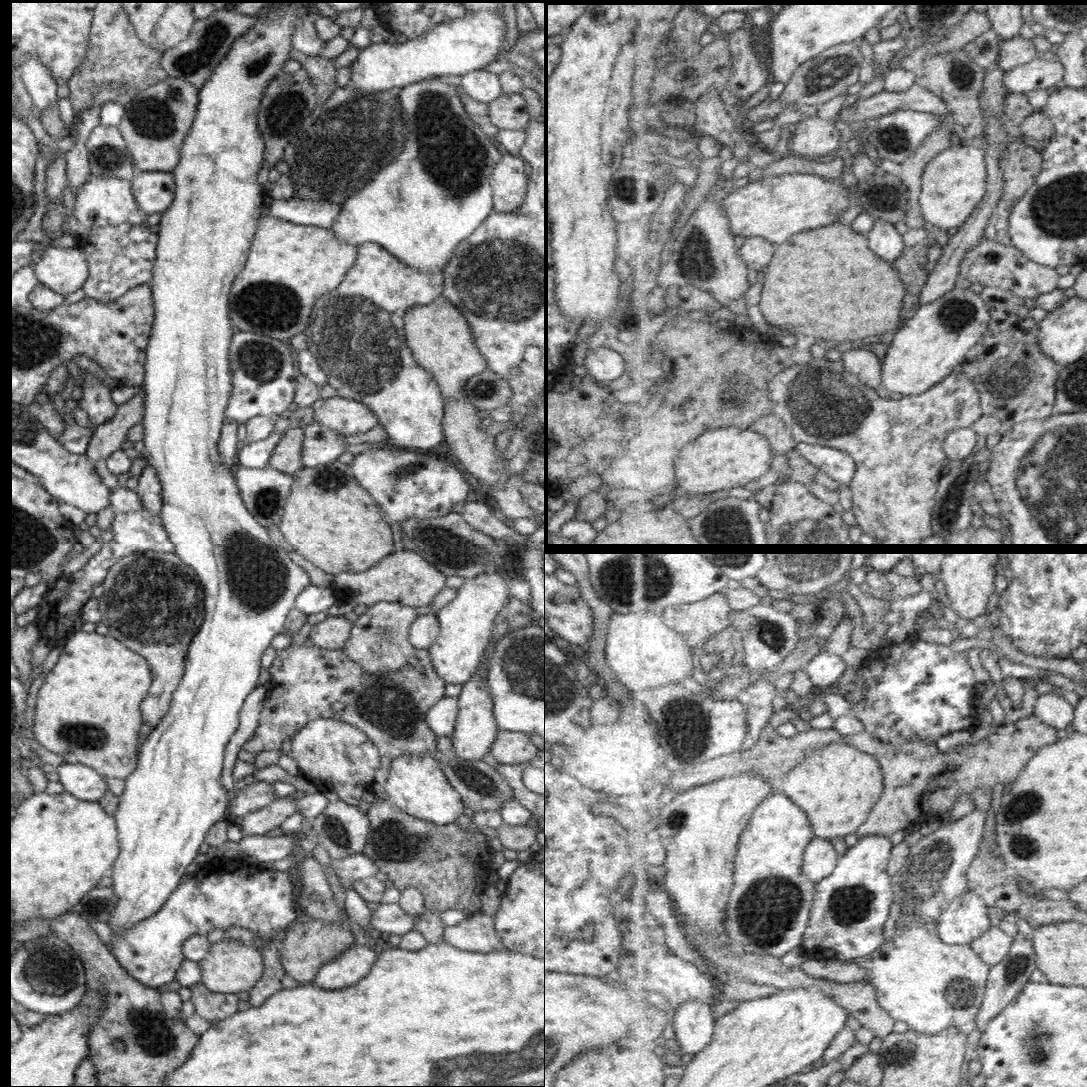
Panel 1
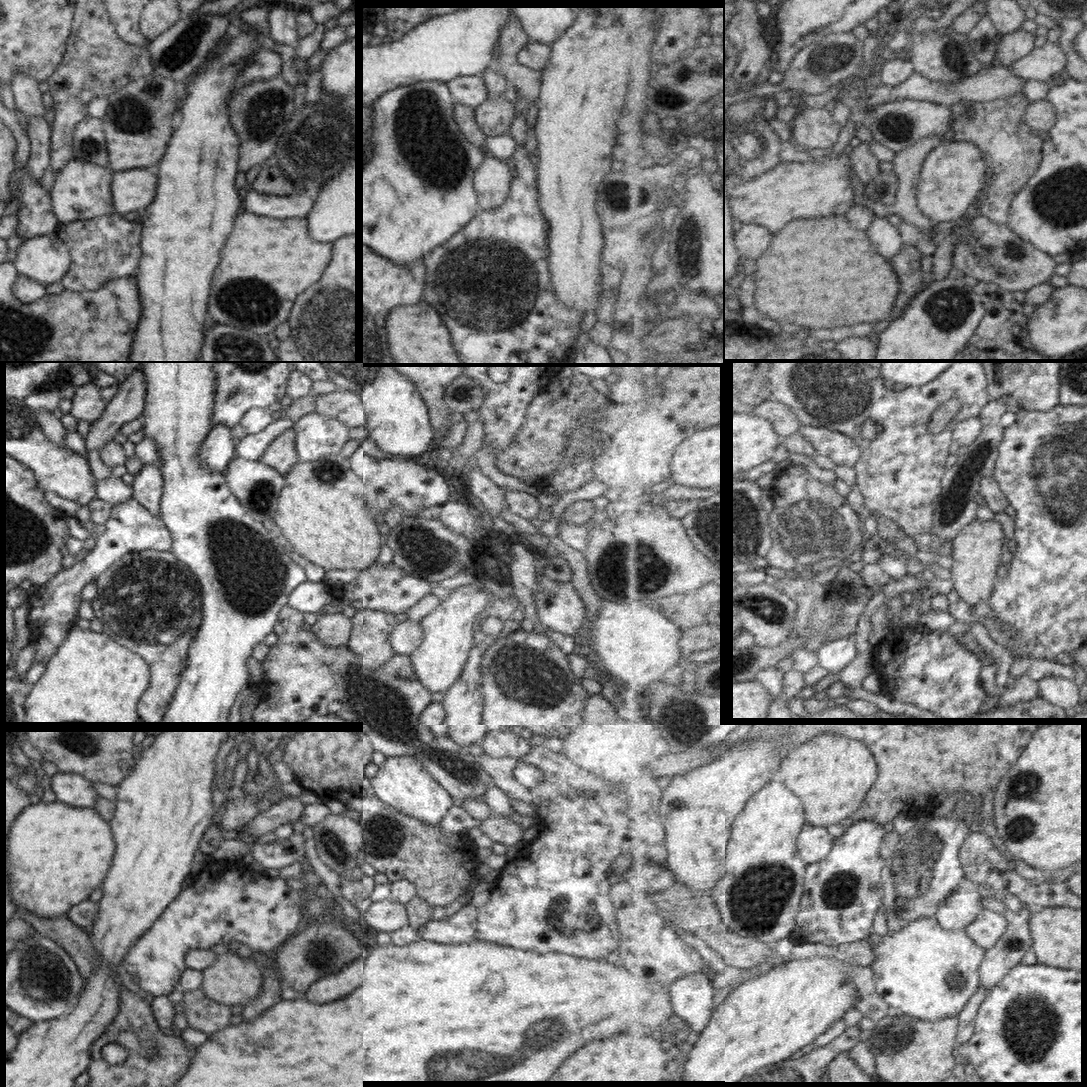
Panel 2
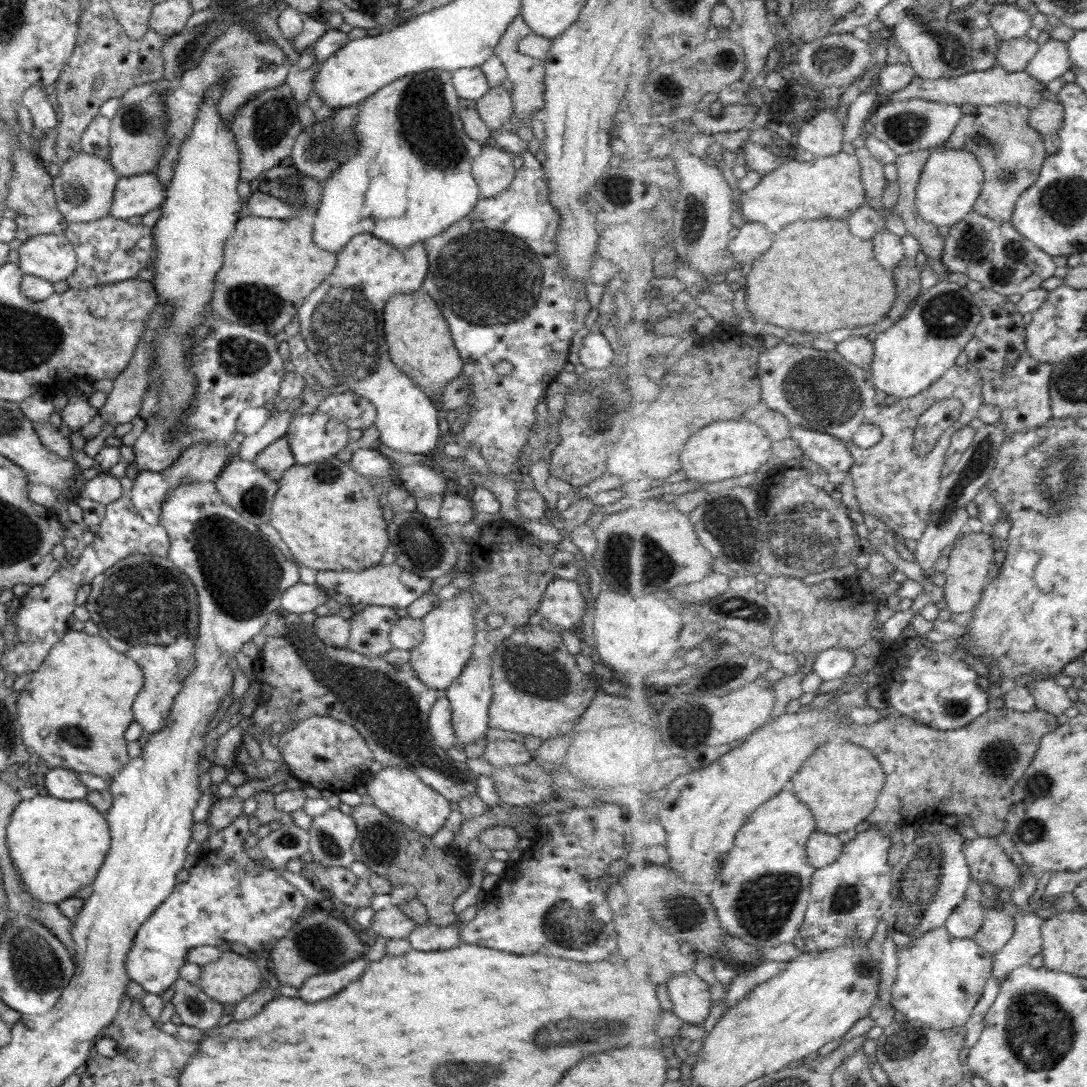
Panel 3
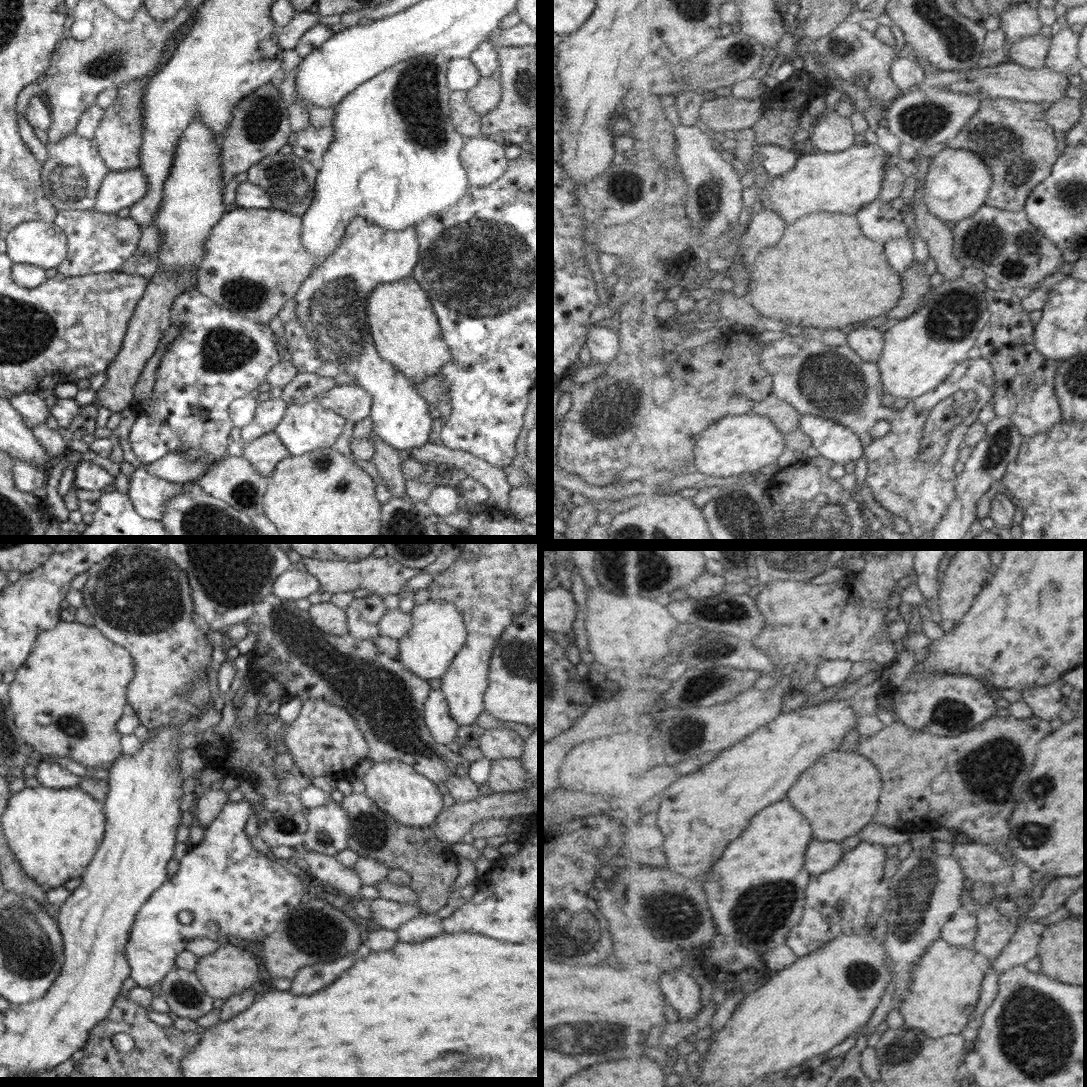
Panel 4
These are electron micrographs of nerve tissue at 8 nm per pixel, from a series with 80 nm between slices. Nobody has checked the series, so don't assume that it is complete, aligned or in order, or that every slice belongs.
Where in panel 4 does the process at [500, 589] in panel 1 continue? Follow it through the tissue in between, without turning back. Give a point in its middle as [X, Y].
[438, 632]

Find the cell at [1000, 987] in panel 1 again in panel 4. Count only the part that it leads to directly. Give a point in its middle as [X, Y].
[1024, 947]

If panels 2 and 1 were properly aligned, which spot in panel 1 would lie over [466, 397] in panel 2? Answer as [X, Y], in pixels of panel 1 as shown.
[482, 396]

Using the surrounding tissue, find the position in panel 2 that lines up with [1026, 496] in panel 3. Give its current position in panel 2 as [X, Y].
[1034, 488]

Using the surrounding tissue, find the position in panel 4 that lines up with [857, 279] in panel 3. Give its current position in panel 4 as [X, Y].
[867, 274]

